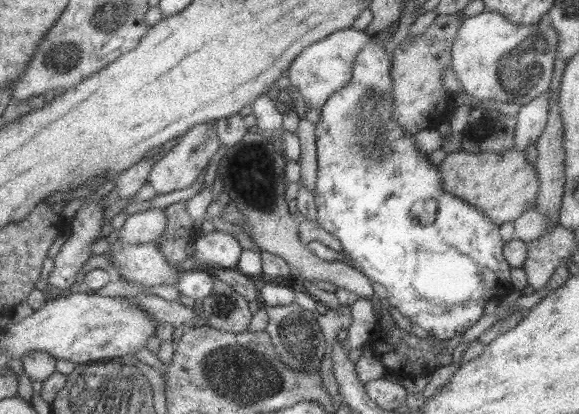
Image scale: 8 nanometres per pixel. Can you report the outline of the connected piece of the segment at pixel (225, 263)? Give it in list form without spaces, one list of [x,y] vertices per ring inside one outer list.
[[[226,231],[199,233],[188,257],[179,267],[182,270],[194,270],[200,266],[203,270],[214,267],[234,269],[243,249],[239,241]]]

